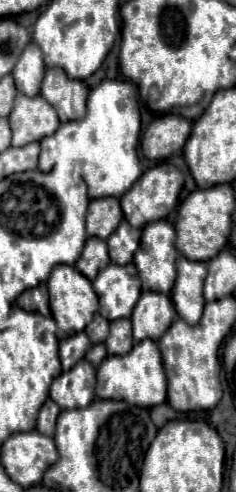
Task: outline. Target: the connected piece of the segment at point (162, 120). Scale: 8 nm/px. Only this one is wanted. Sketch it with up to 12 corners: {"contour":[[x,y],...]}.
{"contour":[[182,117],[154,119],[142,135],[148,159],[180,151],[190,135]]}

